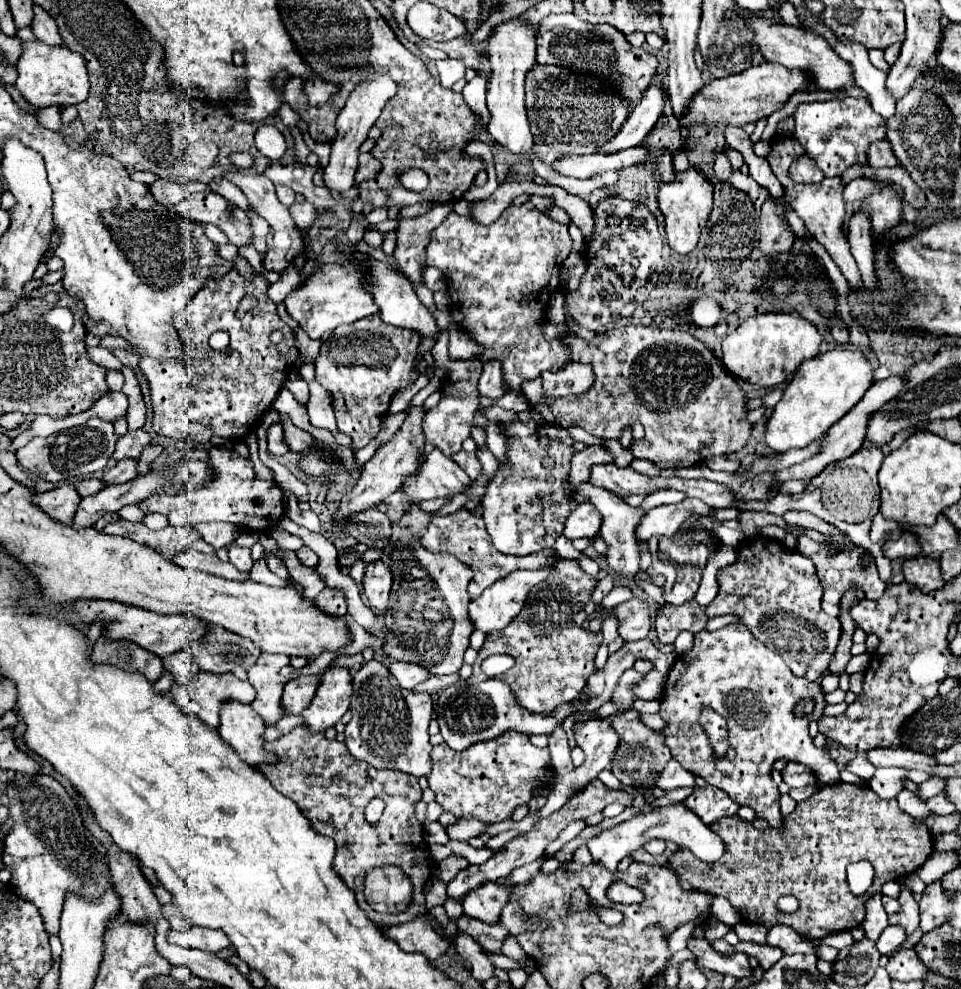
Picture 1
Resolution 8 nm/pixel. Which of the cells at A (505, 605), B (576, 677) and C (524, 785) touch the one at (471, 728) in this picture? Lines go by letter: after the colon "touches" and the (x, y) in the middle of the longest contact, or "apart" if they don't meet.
A: apart
B: touches (524, 706)
C: touches (484, 740)

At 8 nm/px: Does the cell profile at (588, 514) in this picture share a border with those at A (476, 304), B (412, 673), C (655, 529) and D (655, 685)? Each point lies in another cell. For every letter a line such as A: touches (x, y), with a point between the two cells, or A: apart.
A: apart
B: apart
C: apart
D: apart

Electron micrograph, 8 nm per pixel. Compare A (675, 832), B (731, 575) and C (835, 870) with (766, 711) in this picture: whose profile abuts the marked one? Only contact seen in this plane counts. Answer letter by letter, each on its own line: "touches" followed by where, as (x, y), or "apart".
A: apart
B: touches (776, 653)
C: touches (778, 828)

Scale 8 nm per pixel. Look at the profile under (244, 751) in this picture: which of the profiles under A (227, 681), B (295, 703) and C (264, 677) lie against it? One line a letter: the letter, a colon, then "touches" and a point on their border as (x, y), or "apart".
A: touches (223, 701)
B: apart
C: touches (258, 714)

